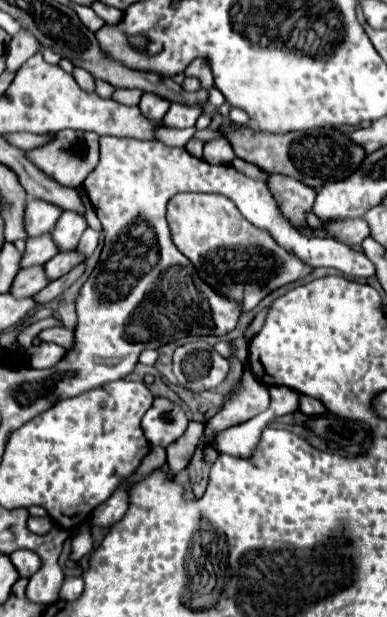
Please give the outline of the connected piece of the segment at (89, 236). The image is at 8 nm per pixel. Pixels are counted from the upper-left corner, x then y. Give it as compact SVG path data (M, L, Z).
M87 228L87 230L83 232L83 236L81 236L79 246L77 246L79 252L83 252L85 256L91 256L93 250L95 250L95 246L97 246L97 240L99 240L99 232L93 230L93 228Z

